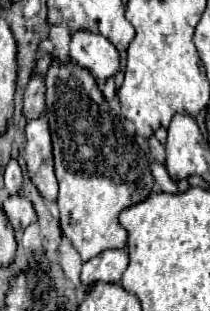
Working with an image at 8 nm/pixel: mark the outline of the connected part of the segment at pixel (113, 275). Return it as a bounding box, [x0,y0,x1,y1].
[80,249,128,291]

